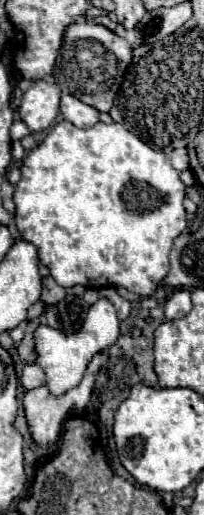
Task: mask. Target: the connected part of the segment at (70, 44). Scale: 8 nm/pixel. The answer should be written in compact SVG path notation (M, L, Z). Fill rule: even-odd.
M76 22L70 24L64 34L64 42L54 68L54 80L62 92L76 96L98 112L110 112L114 96L130 62L132 48L126 44L126 40L96 22Z

